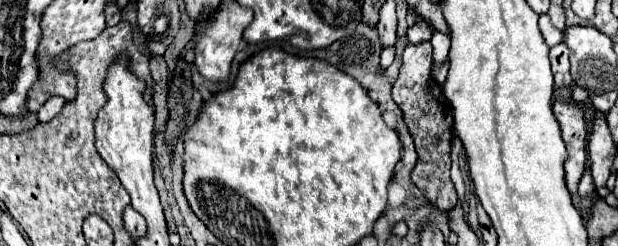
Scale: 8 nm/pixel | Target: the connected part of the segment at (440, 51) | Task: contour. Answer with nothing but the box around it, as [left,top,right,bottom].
[432,31,450,63]

